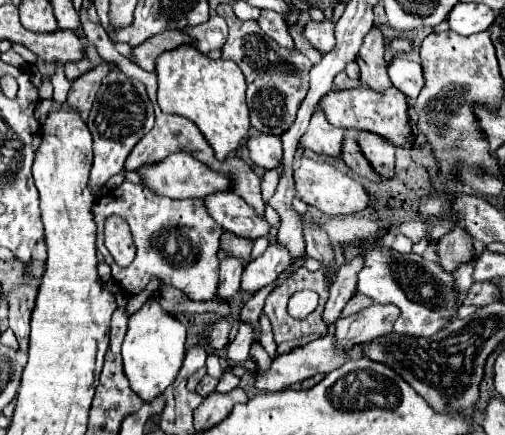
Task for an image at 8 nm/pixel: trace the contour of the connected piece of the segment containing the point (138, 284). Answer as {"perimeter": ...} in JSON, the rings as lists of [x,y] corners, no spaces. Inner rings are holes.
{"perimeter":[[[124,180],[120,188],[108,190],[102,194],[102,198],[96,200],[94,220],[98,224],[98,252],[104,254],[106,264],[112,268],[112,278],[126,294],[140,294],[142,290],[146,290],[152,278],[158,278],[162,286],[174,286],[182,290],[190,300],[210,300],[216,296],[220,264],[218,248],[224,230],[208,214],[204,200],[172,200],[156,196],[146,188]],[[112,214],[122,216],[130,224],[138,248],[134,262],[126,268],[120,268],[112,256],[106,256],[106,246],[100,240],[100,228],[104,226],[104,220]]]}

